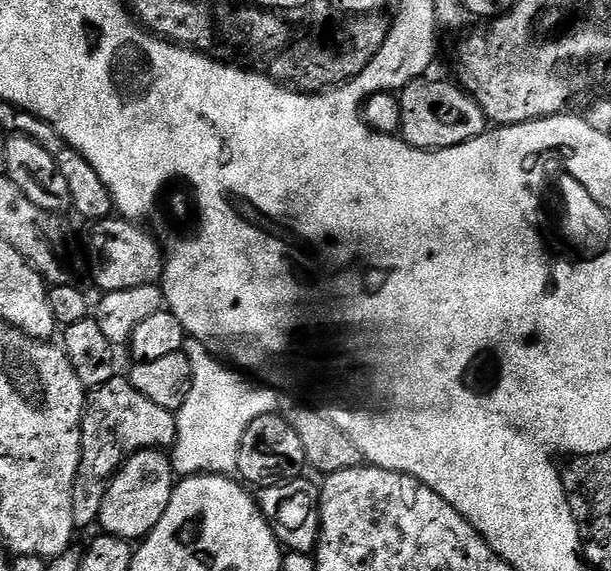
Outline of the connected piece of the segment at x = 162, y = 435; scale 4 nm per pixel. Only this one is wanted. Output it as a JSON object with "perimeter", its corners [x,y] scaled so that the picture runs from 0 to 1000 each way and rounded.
{"perimeter":[[[190,658],[178,673],[154,678],[144,688],[133,750],[133,806],[119,848],[119,911],[124,923],[154,923],[162,912],[165,876],[175,846],[213,795],[227,788],[267,788],[285,783],[290,764],[290,725],[272,718],[218,680],[213,660]]]}

